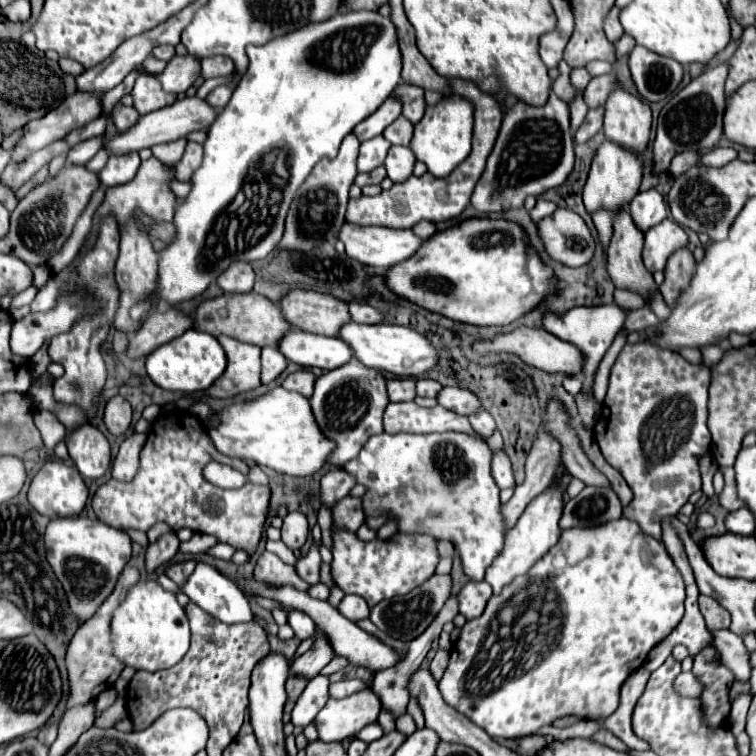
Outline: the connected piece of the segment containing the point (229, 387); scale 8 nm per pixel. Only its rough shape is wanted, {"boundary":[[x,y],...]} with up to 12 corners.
{"boundary":[[221,335],[227,369],[205,393],[227,399],[261,385],[261,347]]}

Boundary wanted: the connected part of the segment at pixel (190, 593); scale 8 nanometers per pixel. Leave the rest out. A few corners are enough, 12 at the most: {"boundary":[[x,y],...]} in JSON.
{"boundary":[[197,563],[183,593],[223,623],[253,621],[237,585]]}

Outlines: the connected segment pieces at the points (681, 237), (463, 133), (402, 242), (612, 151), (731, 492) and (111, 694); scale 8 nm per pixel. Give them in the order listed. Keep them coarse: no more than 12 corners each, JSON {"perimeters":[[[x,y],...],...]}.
{"perimeters":[[[671,219],[645,233],[643,263],[663,271],[667,259],[687,243]],[[453,95],[427,107],[411,149],[447,177],[471,153],[473,109]],[[343,223],[349,257],[389,269],[421,245],[411,229]],[[605,141],[583,189],[589,215],[639,193],[643,161]],[[723,467],[721,505],[727,511],[743,507],[735,497],[735,471]],[[105,689],[95,699],[97,712],[114,704],[117,691]]]}

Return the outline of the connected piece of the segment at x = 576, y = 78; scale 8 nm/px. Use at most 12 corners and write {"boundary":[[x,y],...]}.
{"boundary":[[585,67],[571,69],[571,83],[585,89],[591,75]]}

